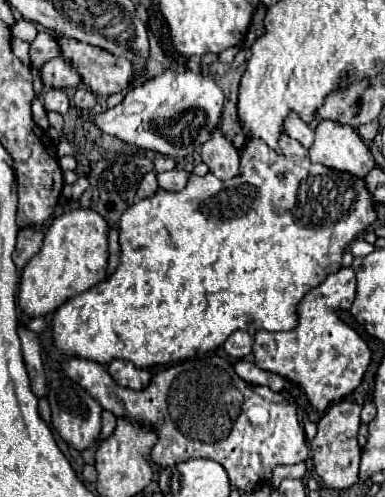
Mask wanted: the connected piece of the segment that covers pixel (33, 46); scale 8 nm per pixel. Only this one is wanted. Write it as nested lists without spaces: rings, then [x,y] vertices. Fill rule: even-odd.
[[[40,31],[38,37],[30,43],[30,65],[40,69],[46,61],[60,55],[60,47],[56,41],[56,33]]]

